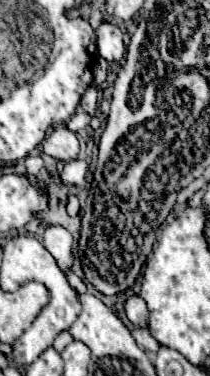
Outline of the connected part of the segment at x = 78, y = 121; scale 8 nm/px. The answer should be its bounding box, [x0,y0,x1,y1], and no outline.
[67,112,91,132]

